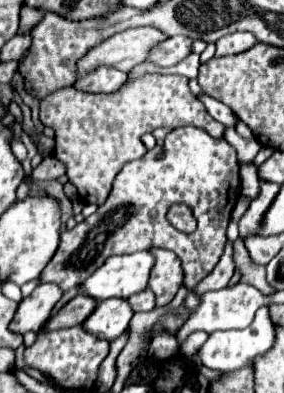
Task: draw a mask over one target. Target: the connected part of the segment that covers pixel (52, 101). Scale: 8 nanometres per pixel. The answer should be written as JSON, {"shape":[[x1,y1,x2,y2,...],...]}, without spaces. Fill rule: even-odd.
{"shape":[[146,73,114,93,86,93,74,87,58,89,42,99,40,119,56,131,54,157,66,165,70,183,76,185,84,203,96,205,106,201,120,169,128,161,144,155,144,145,140,141,142,133,158,127,174,129,194,125,206,129,212,137,222,139,226,131,226,127,212,119,206,107,192,95,186,77,158,73]]}

